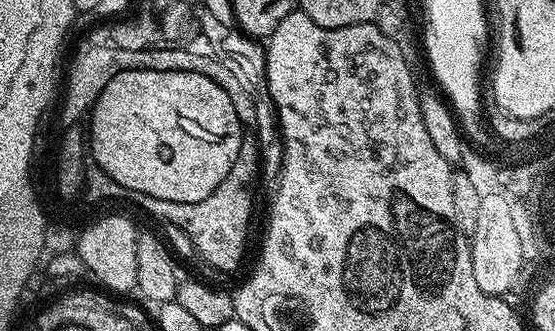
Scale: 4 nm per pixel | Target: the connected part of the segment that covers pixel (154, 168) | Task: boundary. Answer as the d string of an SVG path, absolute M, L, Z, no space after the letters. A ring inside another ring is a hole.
M134 69L127 76L118 76L115 84L110 84L110 89L102 95L102 105L96 110L94 115L95 142L94 153L98 155L109 178L115 179L116 182L124 185L129 184L129 191L139 191L140 194L151 195L152 198L160 198L168 202L200 202L208 198L224 182L228 170L232 170L232 162L236 162L240 154L242 142L244 139L244 127L242 120L236 114L236 106L232 106L232 98L212 82L212 78L206 78L203 74L192 72L178 73L161 73L157 70Z

